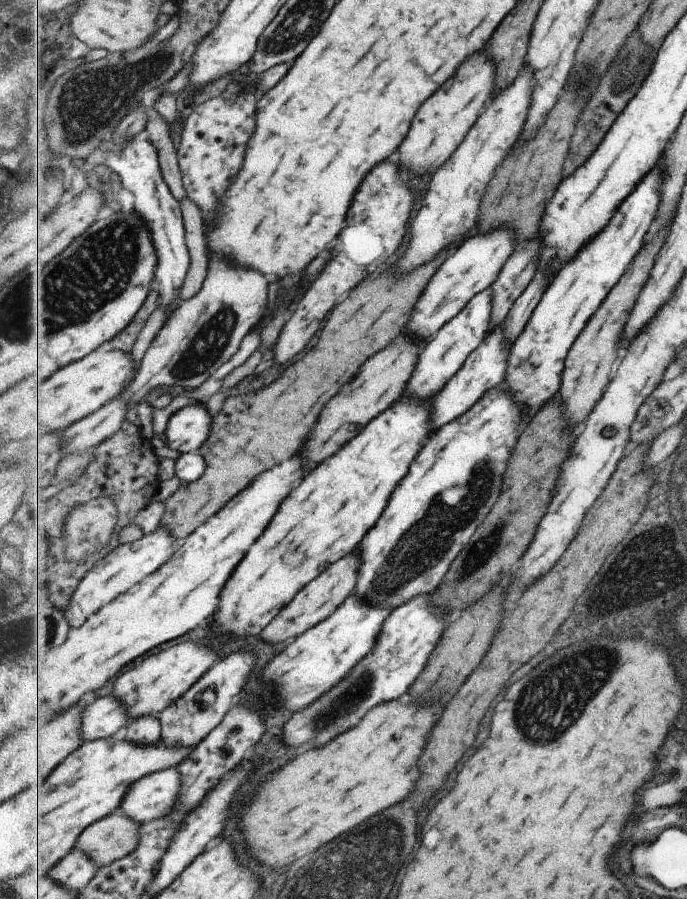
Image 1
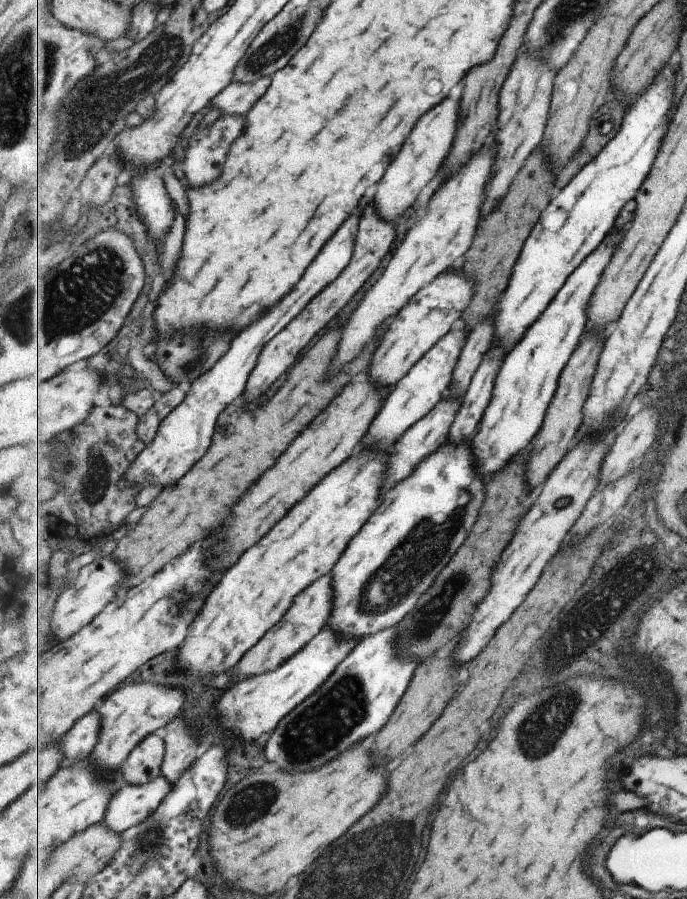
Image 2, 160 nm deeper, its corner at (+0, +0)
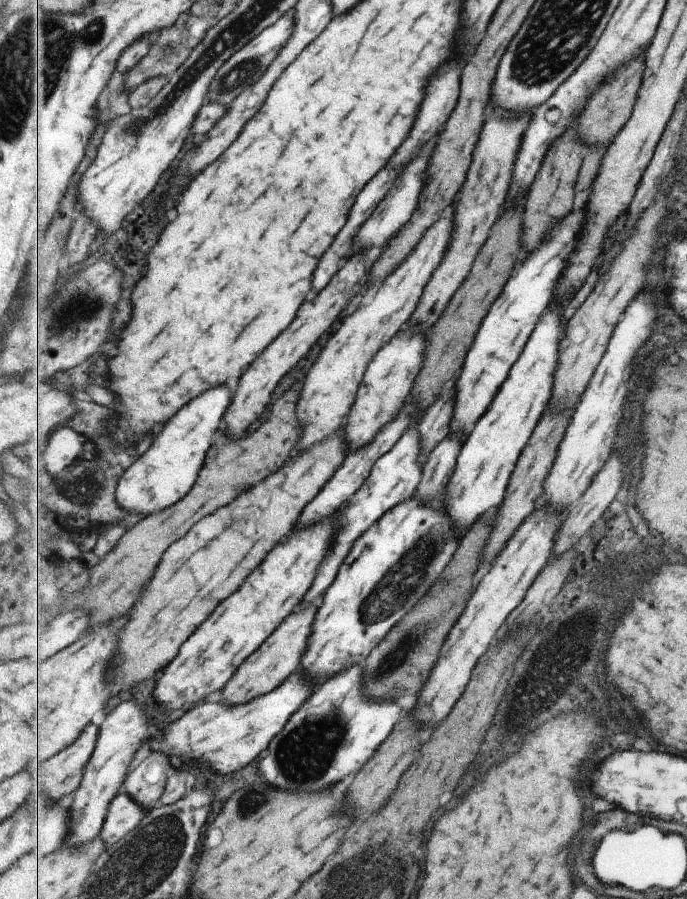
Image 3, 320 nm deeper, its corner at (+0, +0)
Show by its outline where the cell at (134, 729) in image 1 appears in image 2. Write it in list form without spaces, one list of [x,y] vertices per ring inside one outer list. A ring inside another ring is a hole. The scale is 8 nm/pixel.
[[[157,734],[147,737],[121,766],[119,774],[123,782],[129,785],[144,785],[161,777],[165,753],[165,740],[161,740]]]

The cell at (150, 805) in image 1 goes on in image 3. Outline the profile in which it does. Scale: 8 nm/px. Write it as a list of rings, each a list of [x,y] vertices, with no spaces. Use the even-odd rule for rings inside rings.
[[[126,792],[118,794],[111,802],[109,812],[100,832],[100,837],[107,847],[117,844],[125,838],[139,823],[144,820],[148,809],[142,807],[135,799]]]

